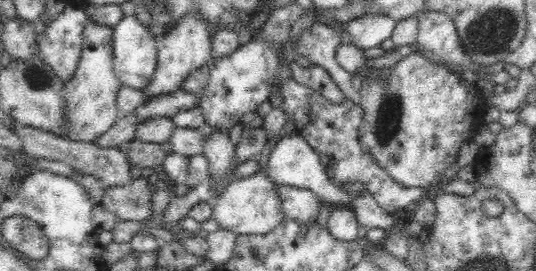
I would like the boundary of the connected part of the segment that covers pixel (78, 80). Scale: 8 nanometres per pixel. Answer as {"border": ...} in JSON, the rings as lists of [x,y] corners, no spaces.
{"border":[[[91,20],[85,22],[81,59],[73,79],[65,83],[63,87],[63,96],[66,98],[66,115],[70,120],[69,129],[59,136],[83,142],[95,141],[119,118],[116,100],[122,84],[114,72],[113,37],[112,27]]]}

